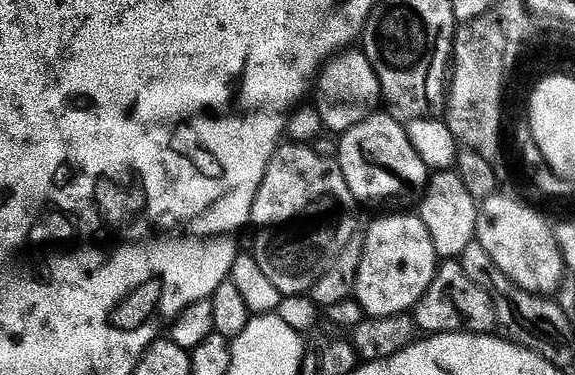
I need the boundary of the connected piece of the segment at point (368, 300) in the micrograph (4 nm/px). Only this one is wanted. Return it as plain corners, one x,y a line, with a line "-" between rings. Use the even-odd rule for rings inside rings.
395,213
392,217
379,217
363,238
363,258
353,294
359,300
362,311
369,317
388,317
414,310
425,295
429,283
433,283
437,258
433,239
425,227
423,218
410,217
407,213

